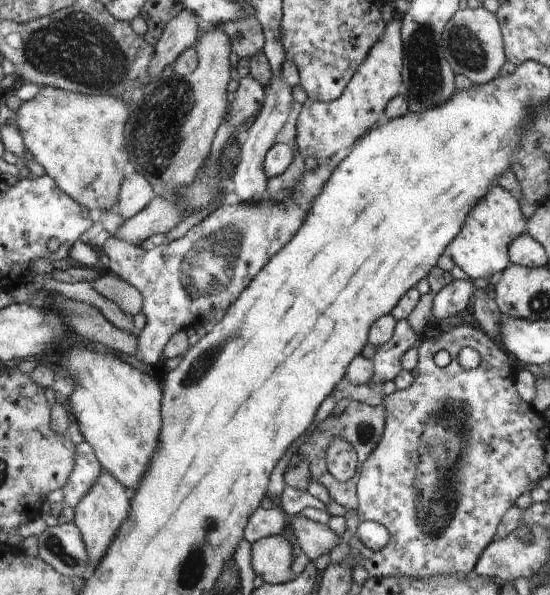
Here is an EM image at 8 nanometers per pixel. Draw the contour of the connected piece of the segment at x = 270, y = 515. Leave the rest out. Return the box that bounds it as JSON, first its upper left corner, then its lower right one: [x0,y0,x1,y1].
[244,507,291,544]

